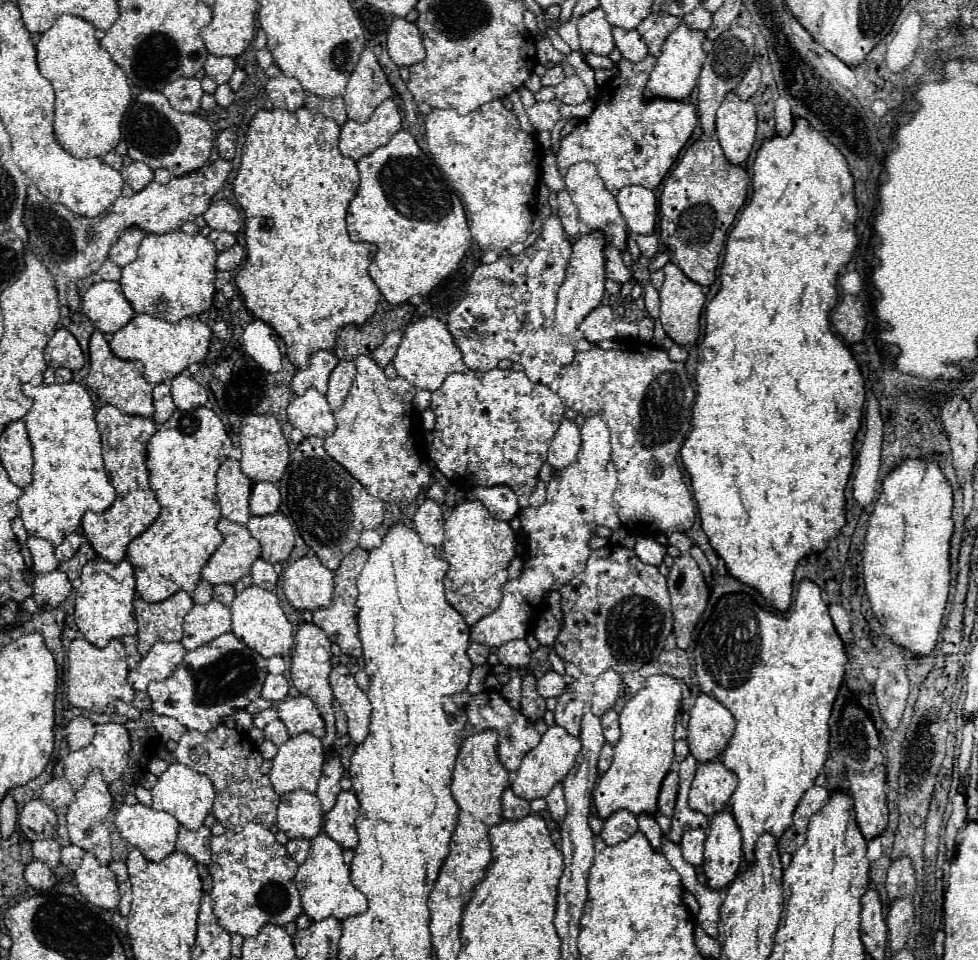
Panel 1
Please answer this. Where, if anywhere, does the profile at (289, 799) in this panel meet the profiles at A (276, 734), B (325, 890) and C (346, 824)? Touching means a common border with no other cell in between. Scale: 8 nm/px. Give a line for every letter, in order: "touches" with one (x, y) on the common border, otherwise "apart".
A: apart
B: touches (316, 835)
C: touches (323, 820)

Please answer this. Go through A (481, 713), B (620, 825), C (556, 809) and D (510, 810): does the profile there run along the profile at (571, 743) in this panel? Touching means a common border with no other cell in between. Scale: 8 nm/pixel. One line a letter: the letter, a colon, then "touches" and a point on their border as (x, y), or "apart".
A: touches (526, 753)
B: apart
C: touches (552, 788)
D: touches (519, 796)

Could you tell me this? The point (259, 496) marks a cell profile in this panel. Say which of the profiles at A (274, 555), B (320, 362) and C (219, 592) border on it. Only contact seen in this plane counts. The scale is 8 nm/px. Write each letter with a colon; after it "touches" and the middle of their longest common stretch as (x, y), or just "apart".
A: touches (266, 514)
B: apart
C: apart

